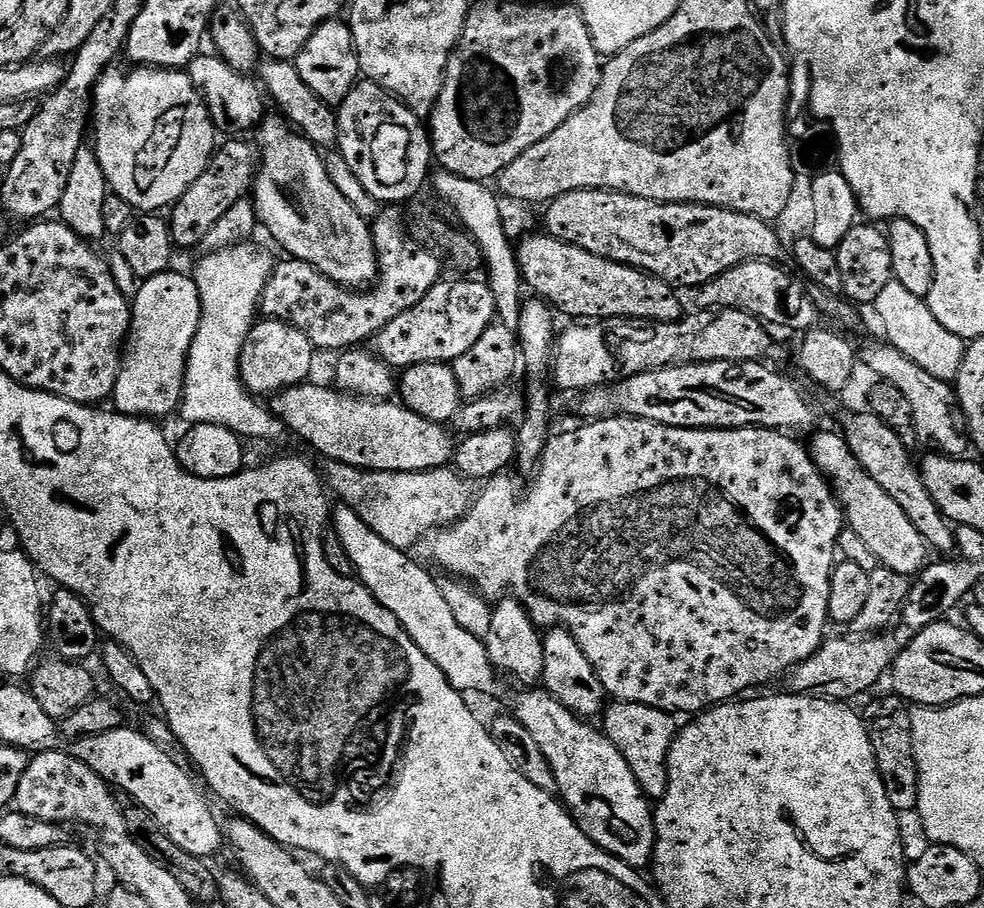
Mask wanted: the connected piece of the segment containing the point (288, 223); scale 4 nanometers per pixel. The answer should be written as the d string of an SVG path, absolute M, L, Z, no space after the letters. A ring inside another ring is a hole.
M276 116L261 119L254 136L259 160L254 185L259 227L265 228L291 259L314 266L344 288L367 289L377 279L378 269L372 229L365 213L346 202L342 190L334 186L321 149L288 120Z

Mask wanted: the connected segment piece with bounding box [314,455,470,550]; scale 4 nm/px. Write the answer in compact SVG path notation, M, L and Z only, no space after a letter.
M321 455L315 457L314 463L334 496L336 491L337 501L350 506L378 538L386 538L395 548L412 550L437 526L455 524L470 503L469 481L451 467L435 468L433 472L375 472Z

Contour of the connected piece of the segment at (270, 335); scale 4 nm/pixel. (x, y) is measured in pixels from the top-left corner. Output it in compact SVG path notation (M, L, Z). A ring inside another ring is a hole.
M257 319L242 346L240 380L253 396L270 398L286 388L305 383L311 377L308 375L312 372L312 355L312 343L302 330L281 320Z

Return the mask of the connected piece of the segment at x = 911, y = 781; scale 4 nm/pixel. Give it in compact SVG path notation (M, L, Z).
M887 695L878 697L868 709L863 709L862 715L868 725L870 742L874 746L874 758L878 762L880 777L886 786L886 798L890 798L890 806L894 806L898 814L915 813L920 789L920 771L914 754L912 713L909 705L899 696Z

